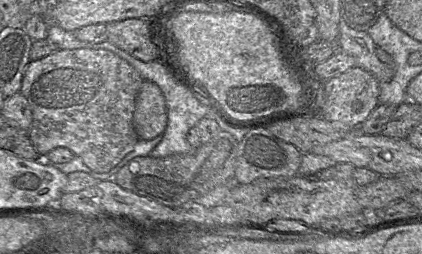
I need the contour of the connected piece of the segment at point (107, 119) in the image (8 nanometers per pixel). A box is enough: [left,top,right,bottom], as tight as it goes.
[20,49,144,173]

